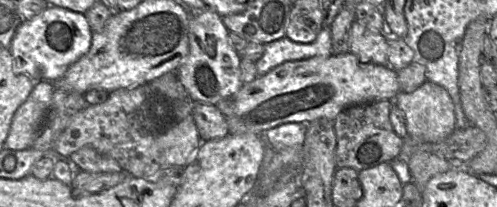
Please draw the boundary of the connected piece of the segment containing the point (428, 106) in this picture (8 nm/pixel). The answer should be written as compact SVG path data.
M426 80L413 92L399 91L393 103L402 110L408 136L418 142L436 143L447 138L456 129L454 103L442 86Z

